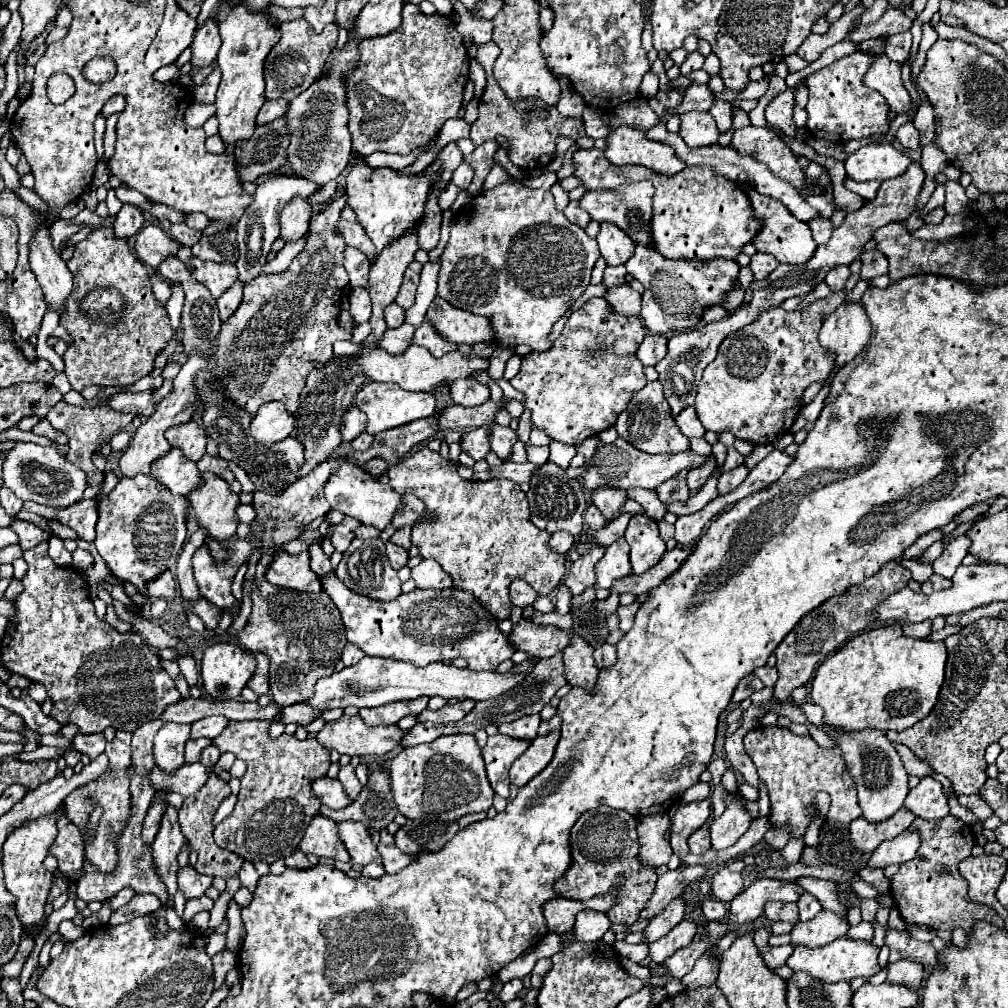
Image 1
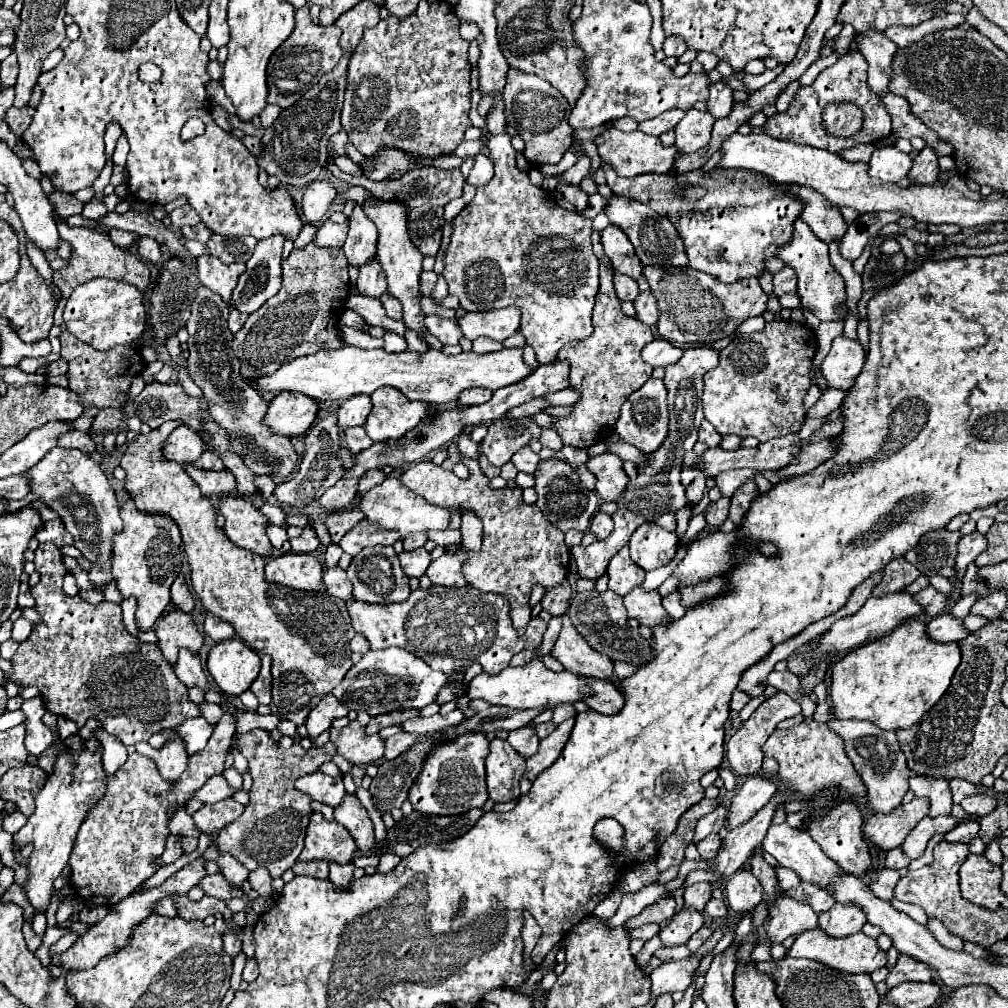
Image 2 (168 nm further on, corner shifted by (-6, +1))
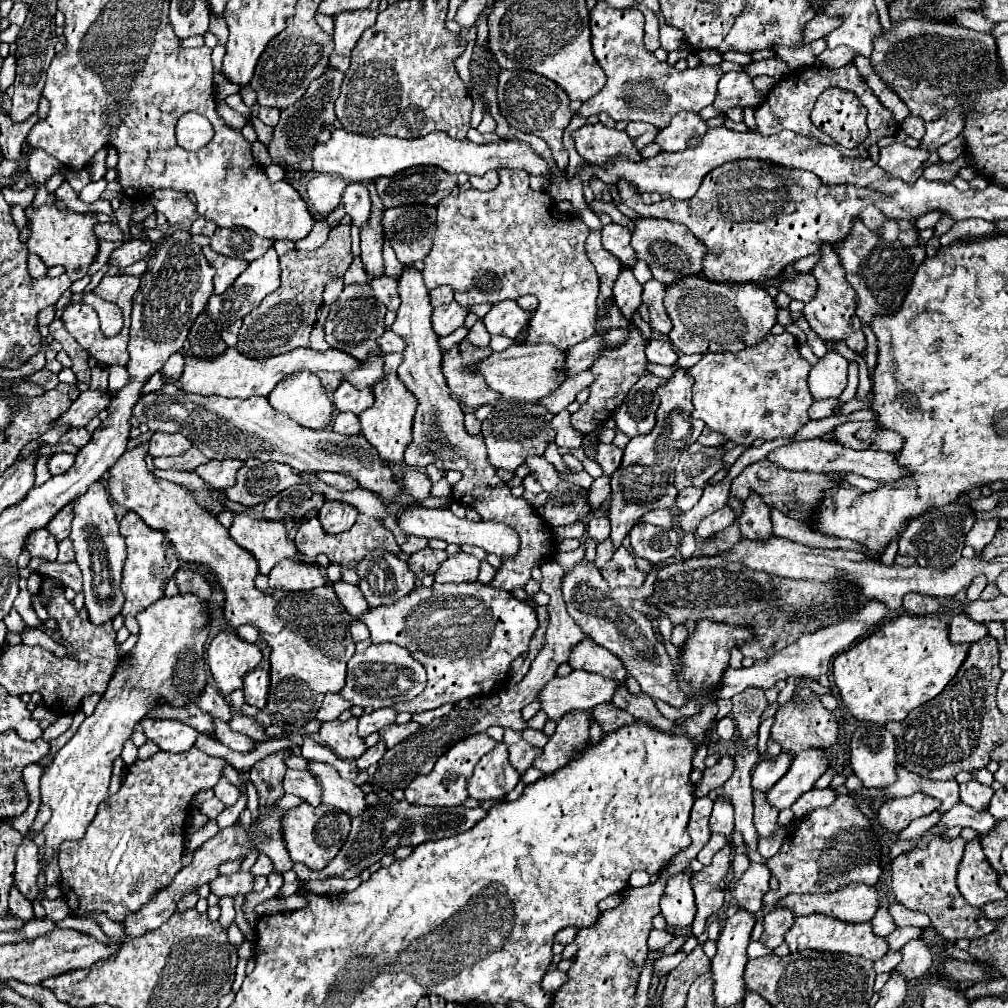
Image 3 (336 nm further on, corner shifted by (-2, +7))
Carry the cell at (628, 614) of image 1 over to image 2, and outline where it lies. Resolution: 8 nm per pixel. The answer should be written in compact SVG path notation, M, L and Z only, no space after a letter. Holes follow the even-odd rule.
M636 587L624 597L624 607L628 611L628 617L638 619L640 625L654 627L654 625L670 621L668 613L660 601L662 601L662 597L658 595L658 591L644 591L644 589Z

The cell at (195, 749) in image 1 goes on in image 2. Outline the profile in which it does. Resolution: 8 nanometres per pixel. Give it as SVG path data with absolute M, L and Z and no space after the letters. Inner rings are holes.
M224 713L206 747L190 755L188 769L182 773L182 779L176 785L166 783L152 759L140 753L128 755L128 761L114 775L106 777L106 793L102 799L98 799L94 811L88 811L86 819L82 821L76 847L70 857L70 881L82 899L96 906L116 905L158 869L152 865L152 859L164 851L164 839L168 837L168 813L174 809L174 805L184 805L210 775L224 771L224 761L234 731L234 715Z

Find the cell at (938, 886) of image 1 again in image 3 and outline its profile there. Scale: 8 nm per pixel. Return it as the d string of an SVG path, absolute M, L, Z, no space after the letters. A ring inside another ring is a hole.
M932 837L924 849L914 849L892 861L892 891L896 895L896 901L912 911L926 913L932 921L932 927L948 941L980 939L998 927L998 921L986 919L982 909L966 905L966 899L958 893L956 871L964 847L966 841L962 837Z

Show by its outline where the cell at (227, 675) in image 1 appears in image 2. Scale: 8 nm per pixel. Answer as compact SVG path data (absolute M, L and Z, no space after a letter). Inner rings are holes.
M240 639L216 643L208 653L208 671L226 695L240 695L260 673L260 657Z

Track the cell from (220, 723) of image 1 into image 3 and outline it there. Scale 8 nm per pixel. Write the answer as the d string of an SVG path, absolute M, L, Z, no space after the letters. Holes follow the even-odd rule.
M142 719L140 727L144 729L144 735L148 741L156 743L160 751L168 753L184 753L188 751L196 741L196 731L180 721L172 719Z

